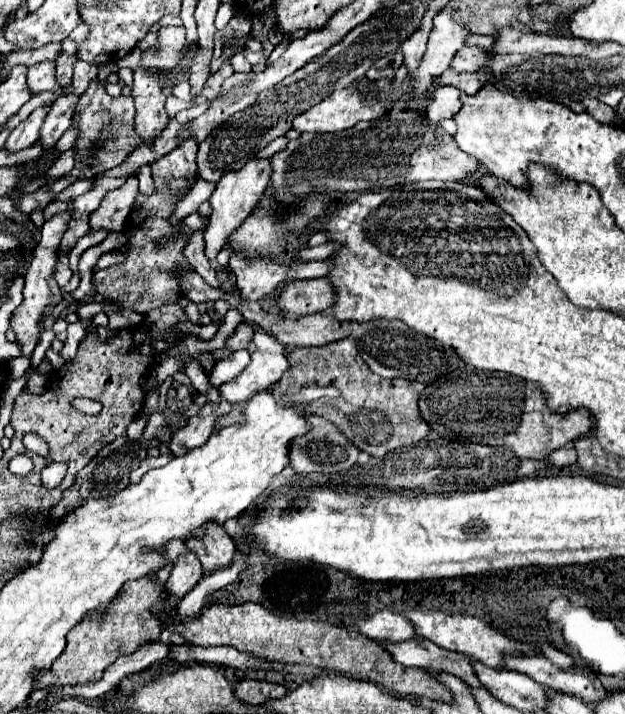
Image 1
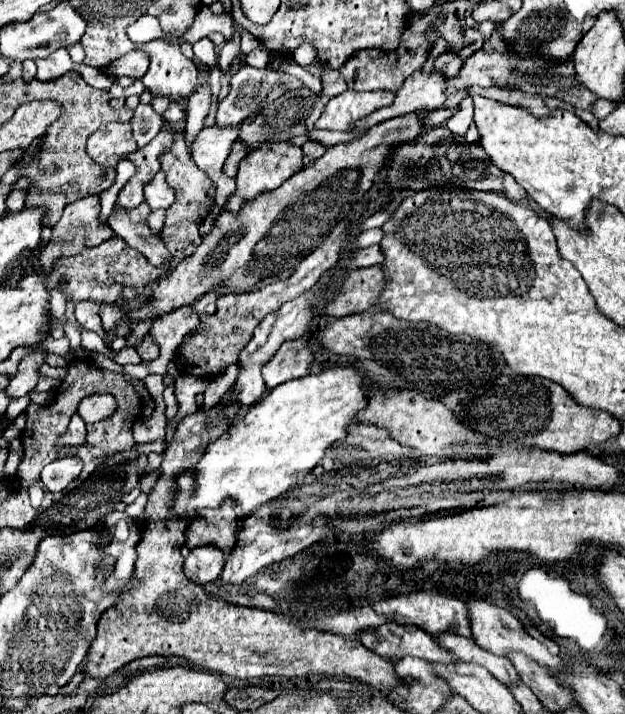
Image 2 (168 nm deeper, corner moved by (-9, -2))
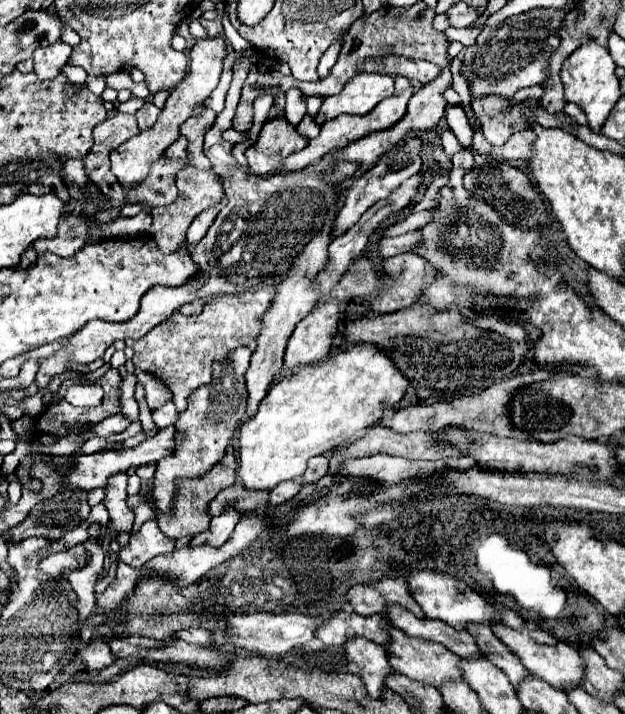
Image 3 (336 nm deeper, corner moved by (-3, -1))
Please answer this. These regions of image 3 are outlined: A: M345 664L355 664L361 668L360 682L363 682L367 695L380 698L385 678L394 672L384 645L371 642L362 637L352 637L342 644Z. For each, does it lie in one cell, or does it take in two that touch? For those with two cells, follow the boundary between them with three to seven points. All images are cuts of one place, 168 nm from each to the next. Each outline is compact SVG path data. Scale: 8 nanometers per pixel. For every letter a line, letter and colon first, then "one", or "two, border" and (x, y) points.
A: one

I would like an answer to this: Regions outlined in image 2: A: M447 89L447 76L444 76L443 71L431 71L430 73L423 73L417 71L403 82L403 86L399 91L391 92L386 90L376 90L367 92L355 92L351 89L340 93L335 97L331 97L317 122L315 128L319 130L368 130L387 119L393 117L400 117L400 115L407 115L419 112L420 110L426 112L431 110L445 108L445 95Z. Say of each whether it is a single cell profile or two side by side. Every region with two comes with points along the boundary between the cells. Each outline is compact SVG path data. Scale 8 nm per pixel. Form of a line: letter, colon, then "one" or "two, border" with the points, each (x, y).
A: two, border (394, 92), (394, 98), (390, 104), (374, 110), (366, 117), (359, 118), (350, 129)

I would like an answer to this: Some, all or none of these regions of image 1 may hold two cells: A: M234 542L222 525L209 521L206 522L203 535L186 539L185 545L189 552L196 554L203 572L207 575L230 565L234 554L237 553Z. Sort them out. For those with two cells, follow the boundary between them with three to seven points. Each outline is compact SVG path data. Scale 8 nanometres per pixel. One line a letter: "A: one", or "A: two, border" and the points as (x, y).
A: one

